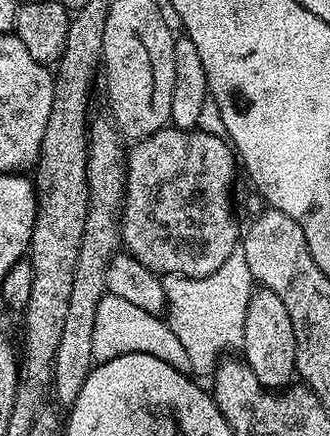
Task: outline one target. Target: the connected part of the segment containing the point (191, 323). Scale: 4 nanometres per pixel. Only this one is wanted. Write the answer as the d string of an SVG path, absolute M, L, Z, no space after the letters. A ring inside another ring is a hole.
M237 250L214 270L202 278L189 276L165 276L164 303L166 319L170 330L178 334L178 342L190 354L190 362L197 368L215 369L218 357L227 348L239 349L244 343L246 330L246 306L254 291L254 281L250 274L250 265L246 263L246 254Z

